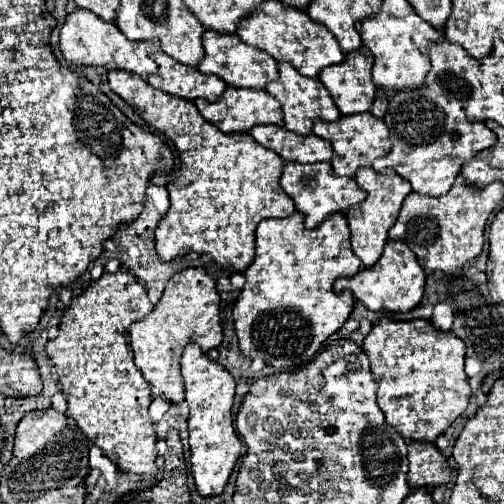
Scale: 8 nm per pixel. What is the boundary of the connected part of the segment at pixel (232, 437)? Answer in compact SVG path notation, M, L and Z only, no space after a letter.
M189 344L181 358L181 376L185 380L185 402L189 406L189 444L191 474L199 496L217 496L225 490L229 476L241 454L241 442L233 428L233 376L213 362L199 346Z

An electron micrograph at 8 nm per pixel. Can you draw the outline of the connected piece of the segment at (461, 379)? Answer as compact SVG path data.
M381 318L373 324L361 348L371 362L371 372L377 382L377 404L385 414L385 422L407 442L435 442L451 426L451 422L465 412L471 396L471 388L463 370L465 346L463 340L455 338L451 332L435 330L429 320L395 322L393 318Z

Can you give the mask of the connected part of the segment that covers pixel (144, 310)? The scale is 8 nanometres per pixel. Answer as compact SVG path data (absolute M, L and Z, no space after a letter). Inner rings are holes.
M103 272L99 280L95 280L87 290L83 290L79 296L73 298L69 308L65 310L61 324L59 324L59 336L47 342L47 356L57 368L61 392L67 398L67 414L75 420L77 428L103 450L107 458L111 458L121 472L127 472L131 476L147 478L157 474L157 450L155 450L155 432L151 418L147 414L147 408L151 404L151 390L147 386L147 380L139 374L139 370L133 364L131 348L127 340L129 326L141 318L145 318L153 310L153 304L147 298L145 288L131 276L129 272Z

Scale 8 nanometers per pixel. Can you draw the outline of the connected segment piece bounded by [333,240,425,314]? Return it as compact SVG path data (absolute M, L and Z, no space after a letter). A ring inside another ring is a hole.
M387 240L381 258L371 268L361 268L351 278L339 278L333 288L337 292L349 290L353 296L365 304L365 308L373 312L387 312L387 314L407 314L411 312L423 298L425 288L425 272L419 266L415 254L411 254L409 246L403 242Z

